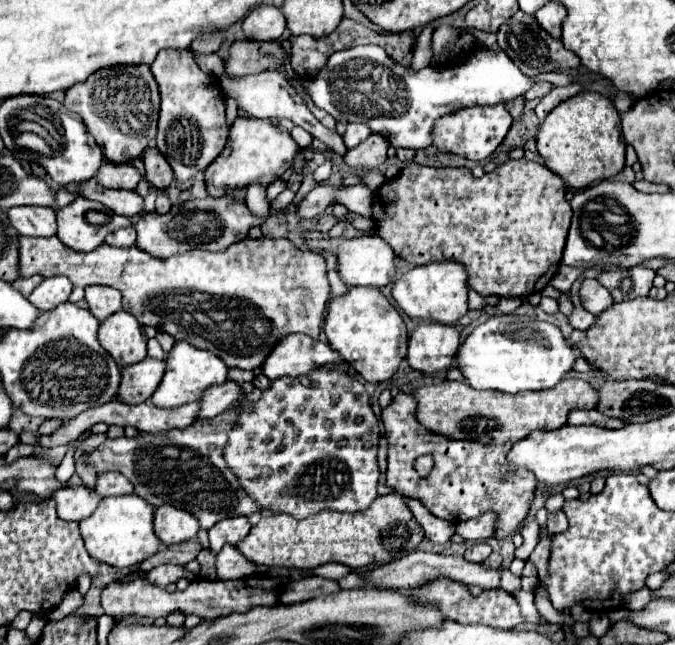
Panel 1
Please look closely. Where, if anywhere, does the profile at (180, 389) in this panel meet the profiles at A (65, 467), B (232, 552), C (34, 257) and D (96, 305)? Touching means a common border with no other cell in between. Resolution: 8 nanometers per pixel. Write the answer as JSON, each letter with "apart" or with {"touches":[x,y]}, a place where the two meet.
{"A":"apart","B":"apart","C":{"touches":[205,350]},"D":"apart"}

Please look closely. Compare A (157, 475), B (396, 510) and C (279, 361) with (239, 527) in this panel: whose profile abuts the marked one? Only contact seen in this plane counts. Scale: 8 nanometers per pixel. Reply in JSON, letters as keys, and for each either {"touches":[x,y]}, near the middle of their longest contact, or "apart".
{"A":{"touches":[227,517]},"B":{"touches":[245,536]},"C":"apart"}

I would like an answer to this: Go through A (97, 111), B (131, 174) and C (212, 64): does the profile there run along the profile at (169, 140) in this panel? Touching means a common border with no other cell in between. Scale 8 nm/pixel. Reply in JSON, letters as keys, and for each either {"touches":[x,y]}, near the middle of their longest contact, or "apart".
{"A":{"touches":[160,99]},"B":"apart","C":{"touches":[202,69]}}

